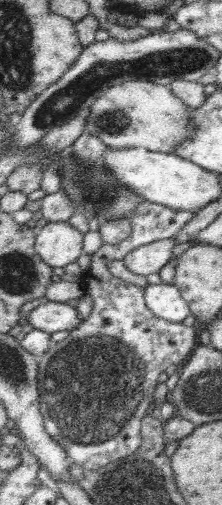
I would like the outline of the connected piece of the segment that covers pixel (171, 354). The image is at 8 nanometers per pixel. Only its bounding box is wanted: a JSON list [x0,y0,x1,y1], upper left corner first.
[38,199,200,471]

